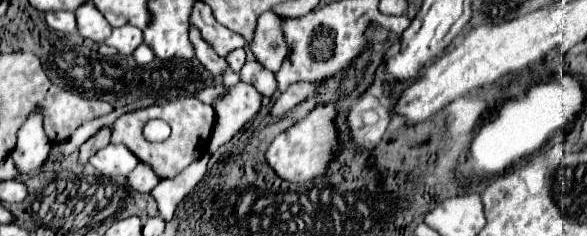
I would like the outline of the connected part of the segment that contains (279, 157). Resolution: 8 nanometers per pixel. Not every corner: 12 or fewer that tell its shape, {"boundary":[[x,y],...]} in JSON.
{"boundary":[[338,100],[318,104],[266,150],[288,182],[324,176],[342,152]]}

